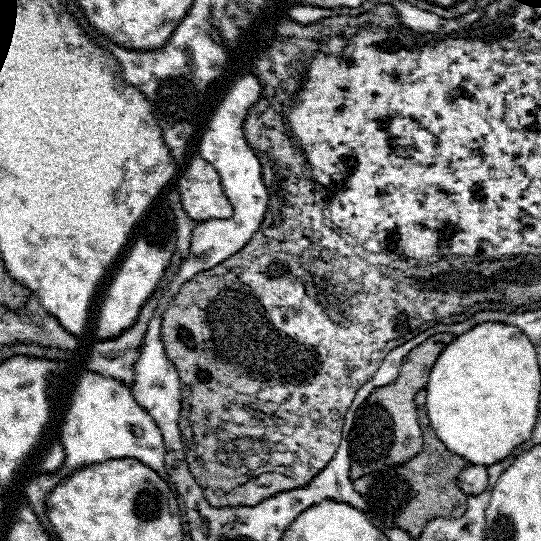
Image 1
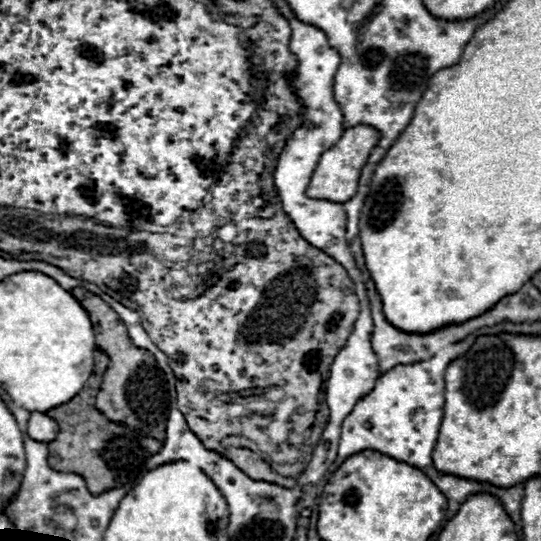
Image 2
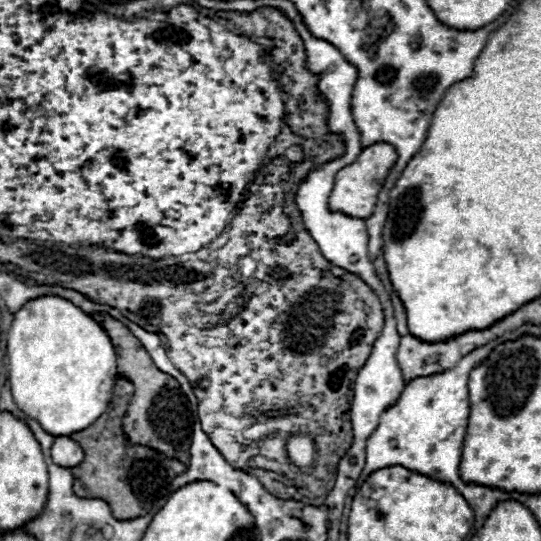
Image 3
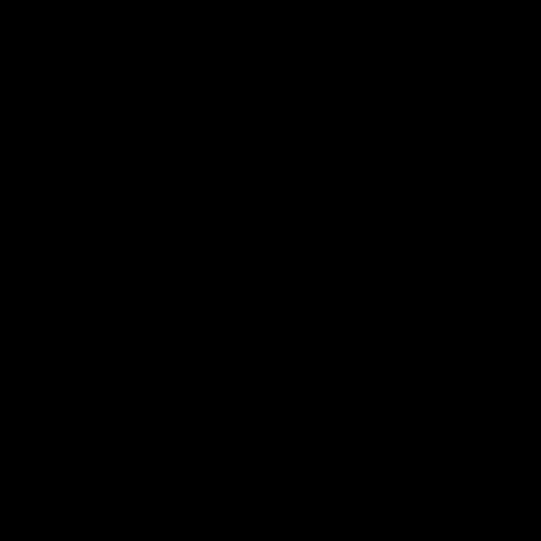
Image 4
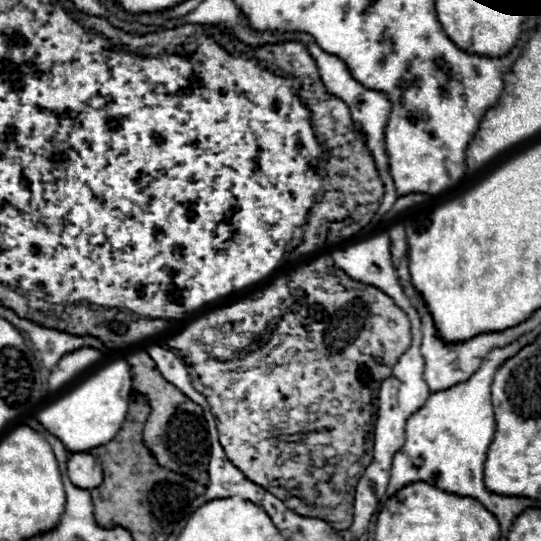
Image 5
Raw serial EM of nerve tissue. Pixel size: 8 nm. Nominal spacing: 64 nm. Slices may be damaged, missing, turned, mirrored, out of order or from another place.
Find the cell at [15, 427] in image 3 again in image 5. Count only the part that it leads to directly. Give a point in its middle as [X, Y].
[23, 493]

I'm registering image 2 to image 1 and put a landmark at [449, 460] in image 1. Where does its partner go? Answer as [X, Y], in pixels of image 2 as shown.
[68, 415]

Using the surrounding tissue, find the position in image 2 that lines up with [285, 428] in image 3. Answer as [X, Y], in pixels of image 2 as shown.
[261, 407]

